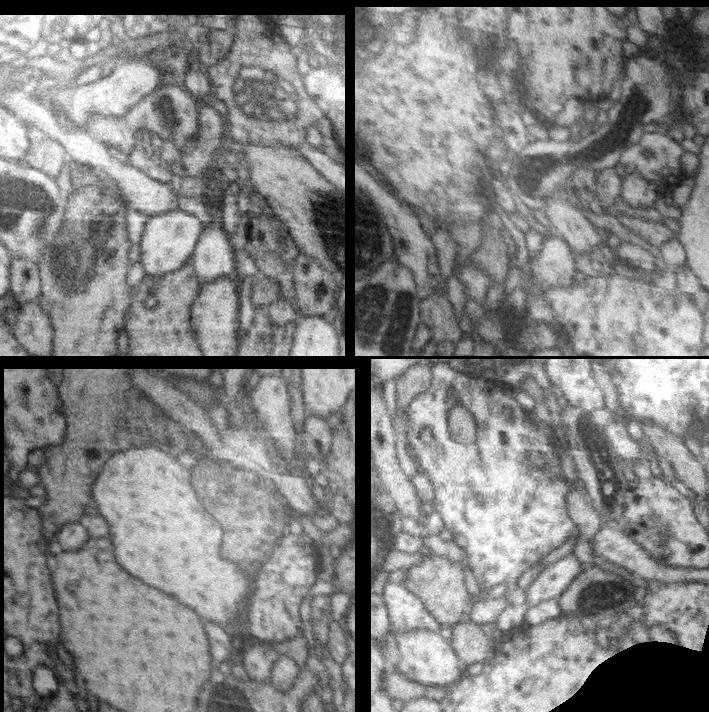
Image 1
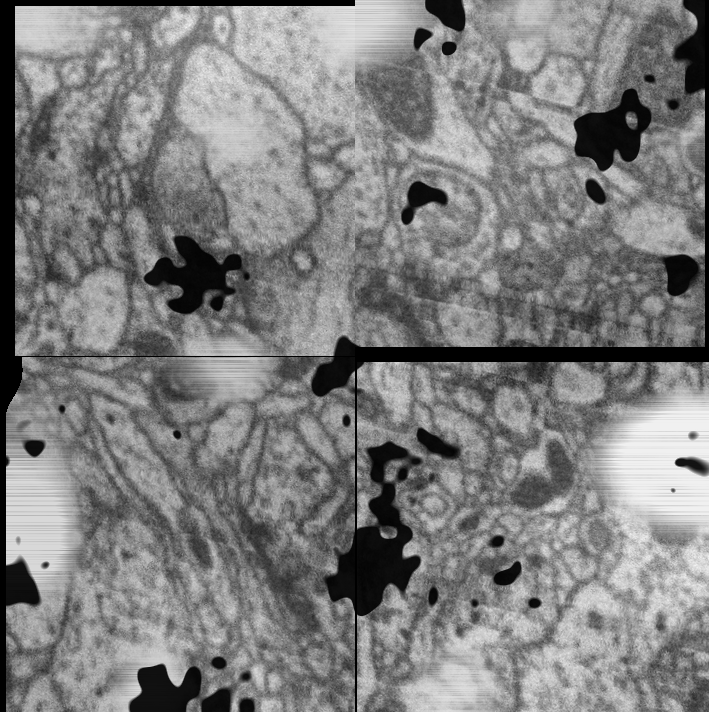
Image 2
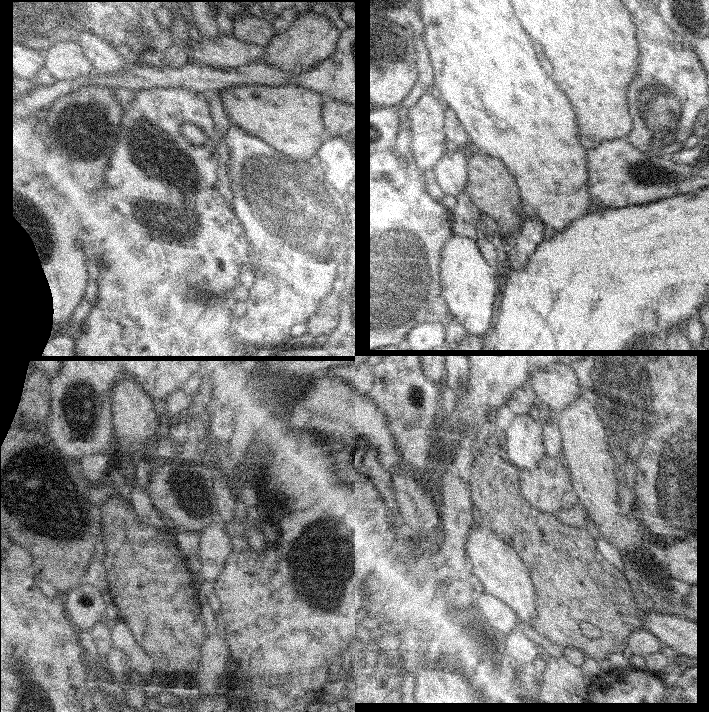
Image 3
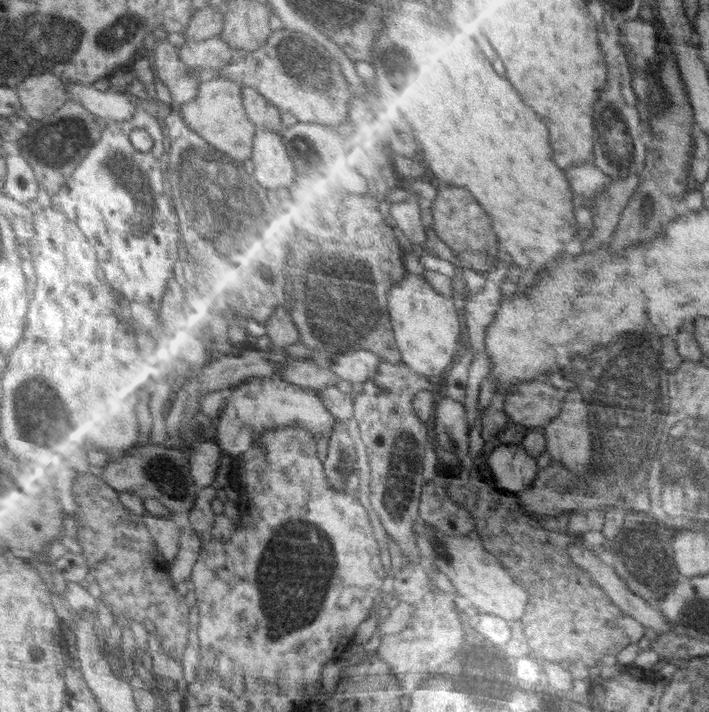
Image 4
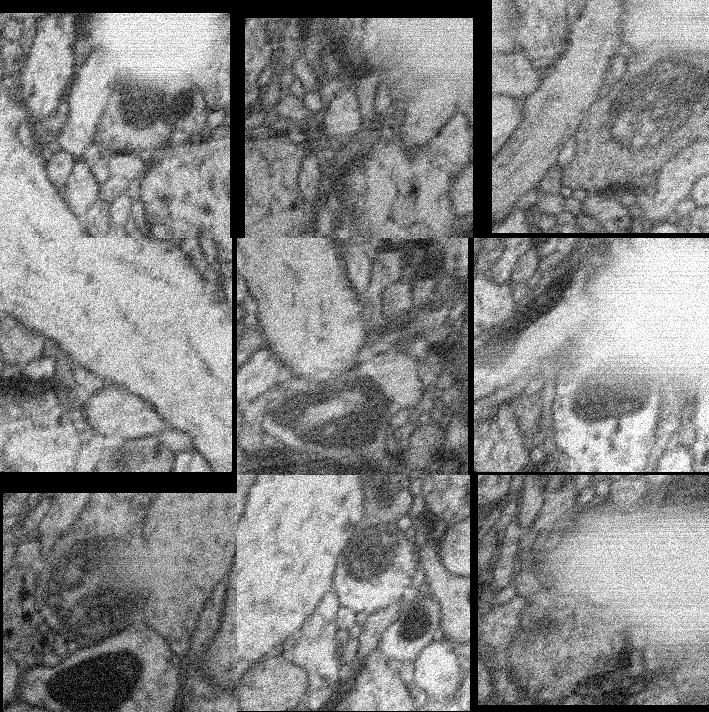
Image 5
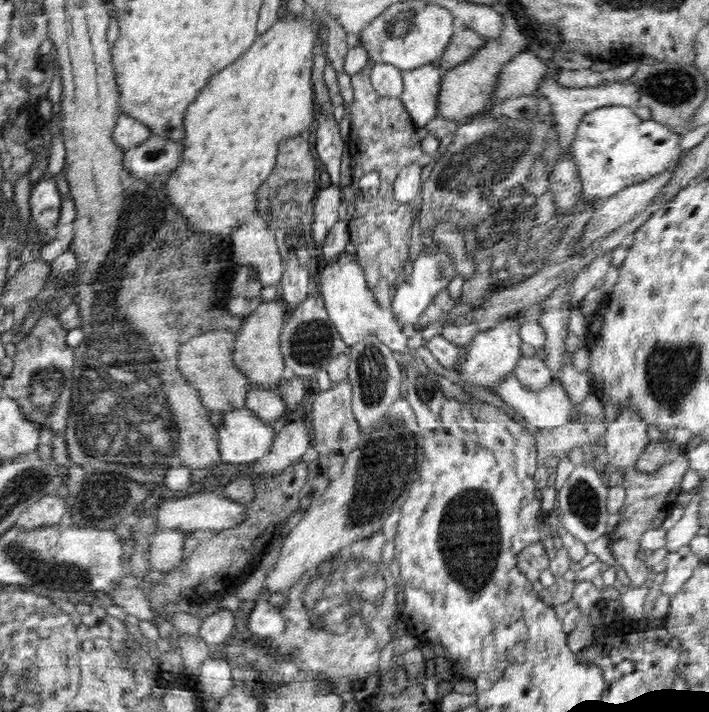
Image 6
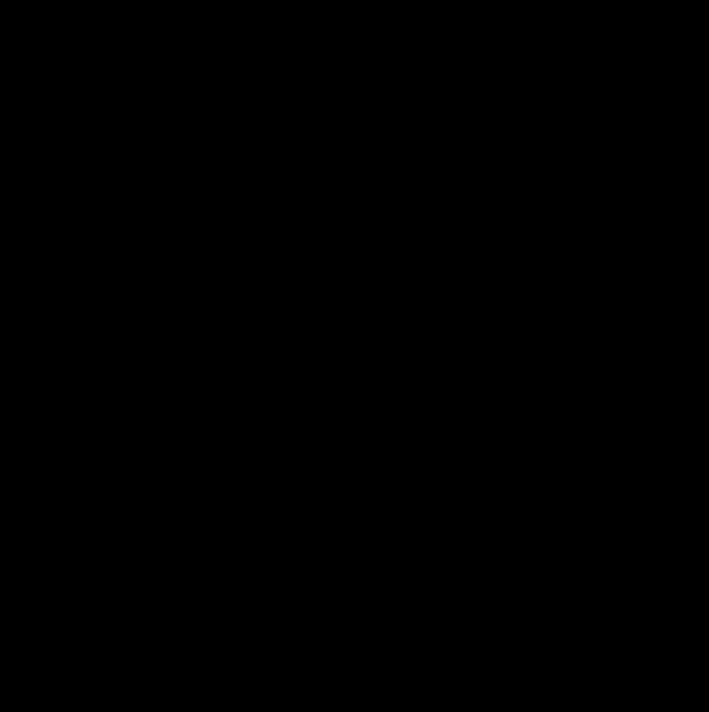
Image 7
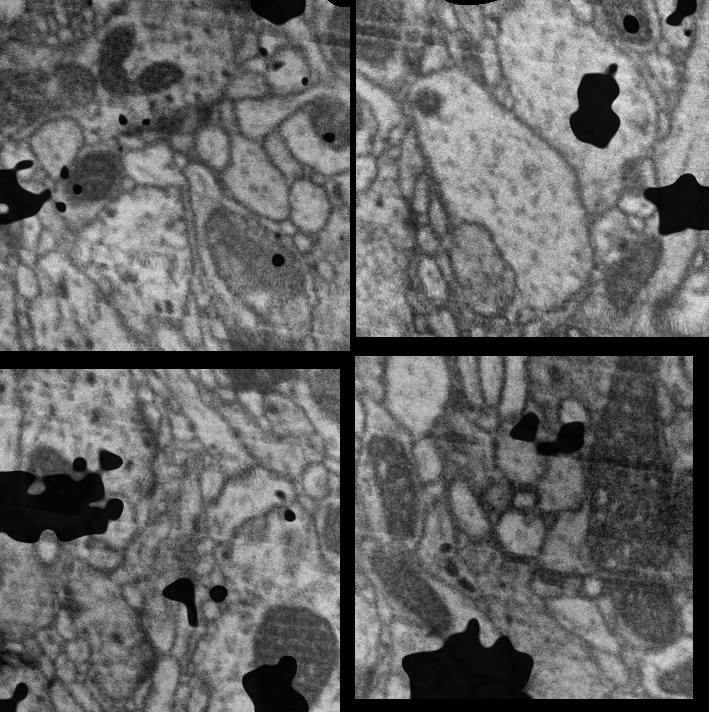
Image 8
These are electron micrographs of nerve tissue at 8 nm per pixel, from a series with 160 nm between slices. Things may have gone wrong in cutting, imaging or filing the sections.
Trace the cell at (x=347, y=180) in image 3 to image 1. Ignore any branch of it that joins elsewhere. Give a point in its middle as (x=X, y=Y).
(x=405, y=611)

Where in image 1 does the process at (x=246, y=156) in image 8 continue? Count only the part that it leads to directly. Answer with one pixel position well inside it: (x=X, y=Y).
(x=439, y=583)

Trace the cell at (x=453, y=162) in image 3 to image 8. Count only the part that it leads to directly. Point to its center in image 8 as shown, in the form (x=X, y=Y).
(x=434, y=288)

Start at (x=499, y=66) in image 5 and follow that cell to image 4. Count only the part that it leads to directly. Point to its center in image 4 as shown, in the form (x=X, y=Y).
(x=694, y=554)

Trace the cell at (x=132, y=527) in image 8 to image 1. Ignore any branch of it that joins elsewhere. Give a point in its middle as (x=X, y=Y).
(x=579, y=234)

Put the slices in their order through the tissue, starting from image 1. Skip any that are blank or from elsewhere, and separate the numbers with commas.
1, 2, 6, 8, 4, 3, 5

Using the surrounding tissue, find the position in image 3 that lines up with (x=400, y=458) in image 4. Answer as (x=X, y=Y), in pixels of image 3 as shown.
(x=421, y=417)

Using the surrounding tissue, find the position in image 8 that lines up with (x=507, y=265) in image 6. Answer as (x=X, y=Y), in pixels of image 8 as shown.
(x=225, y=379)

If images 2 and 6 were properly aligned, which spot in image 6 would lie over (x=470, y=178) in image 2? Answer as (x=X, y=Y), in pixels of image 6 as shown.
(x=316, y=557)

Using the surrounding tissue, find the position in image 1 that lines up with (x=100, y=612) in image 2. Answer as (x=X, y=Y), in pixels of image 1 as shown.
(x=686, y=376)

